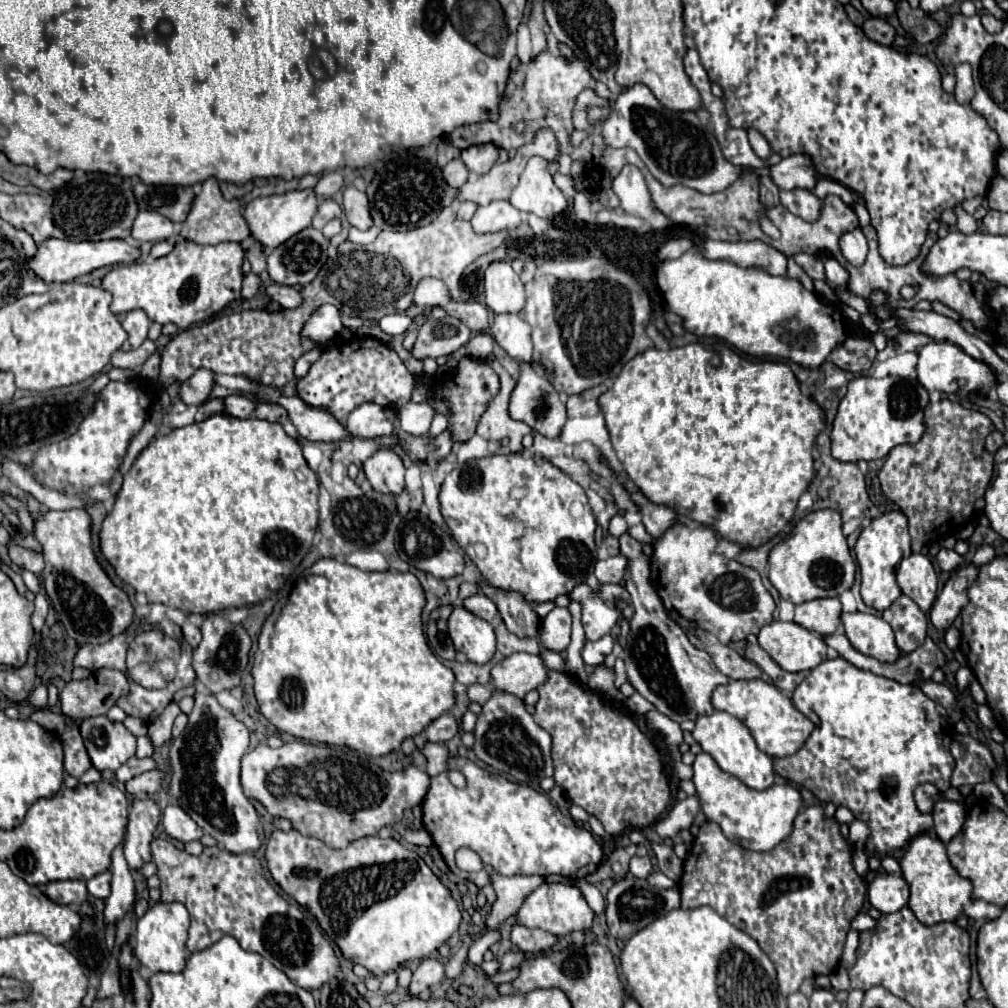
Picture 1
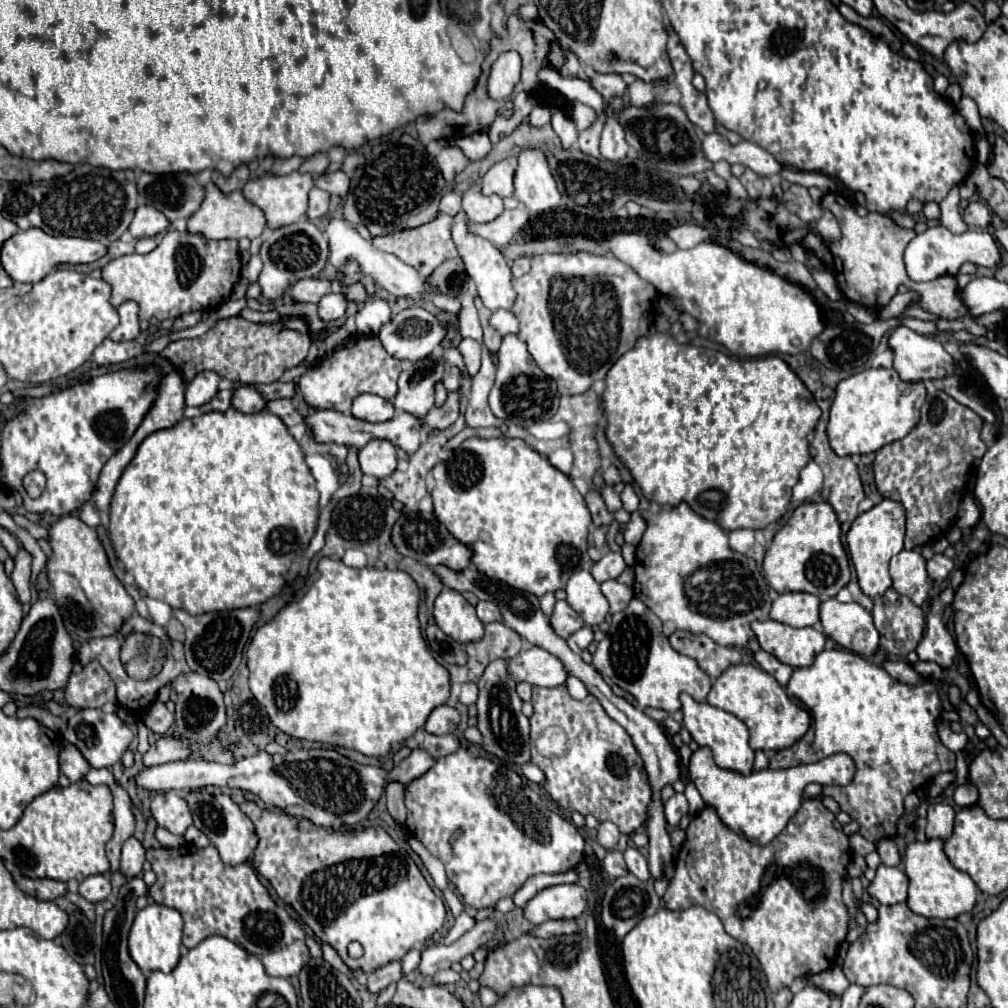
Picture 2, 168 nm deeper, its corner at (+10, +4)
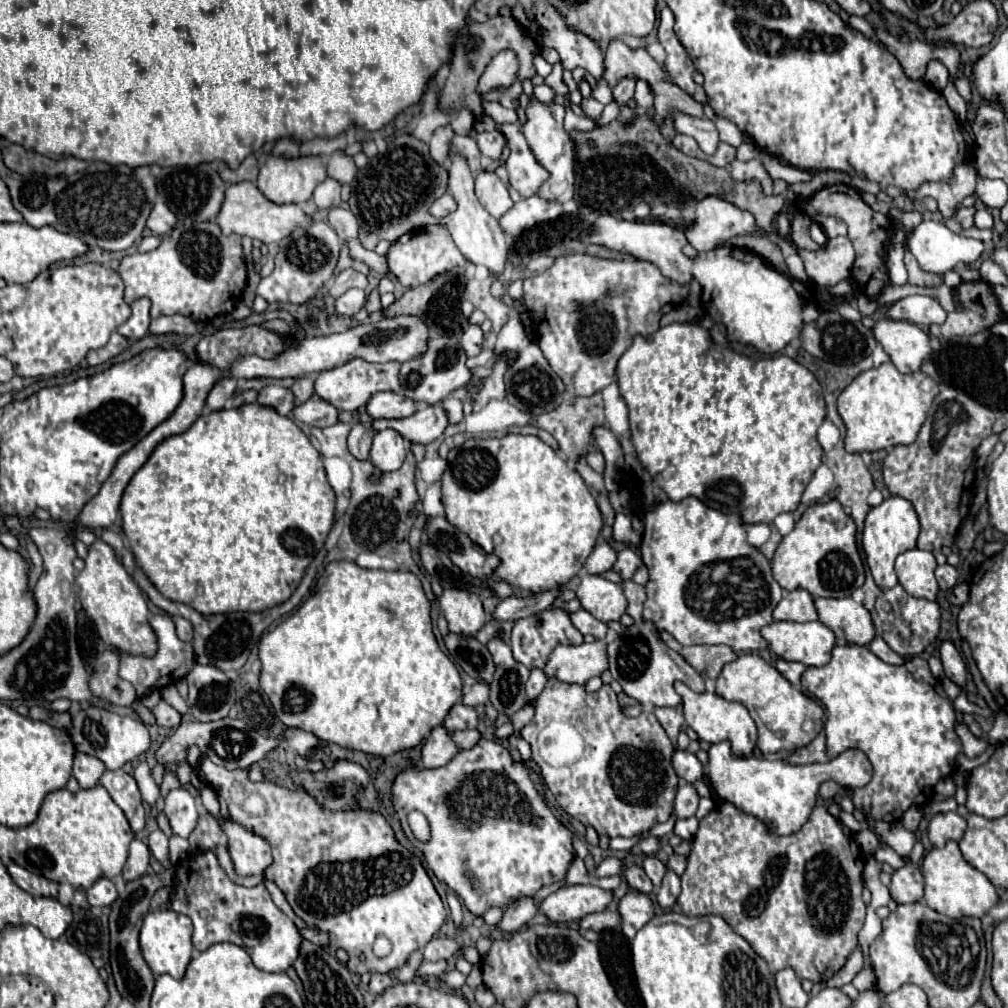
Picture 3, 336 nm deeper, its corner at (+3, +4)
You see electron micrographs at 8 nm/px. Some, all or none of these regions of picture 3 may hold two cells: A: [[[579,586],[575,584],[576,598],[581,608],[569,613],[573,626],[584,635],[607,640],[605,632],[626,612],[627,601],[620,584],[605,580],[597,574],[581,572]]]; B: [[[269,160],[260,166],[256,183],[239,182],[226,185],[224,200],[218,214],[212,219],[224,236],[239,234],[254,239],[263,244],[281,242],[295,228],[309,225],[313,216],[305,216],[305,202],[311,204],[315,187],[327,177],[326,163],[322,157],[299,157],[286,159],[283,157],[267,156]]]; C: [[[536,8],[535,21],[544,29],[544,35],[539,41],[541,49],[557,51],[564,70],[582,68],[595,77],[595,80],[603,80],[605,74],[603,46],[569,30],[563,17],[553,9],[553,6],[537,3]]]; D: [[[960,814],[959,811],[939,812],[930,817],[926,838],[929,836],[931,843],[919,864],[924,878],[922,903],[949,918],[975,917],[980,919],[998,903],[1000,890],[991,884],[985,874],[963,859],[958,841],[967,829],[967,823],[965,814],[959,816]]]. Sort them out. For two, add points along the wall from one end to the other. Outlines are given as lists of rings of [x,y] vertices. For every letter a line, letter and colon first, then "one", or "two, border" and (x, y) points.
A: two, border (581, 607), (600, 621), (606, 622), (609, 625)
B: two, border (256, 183), (256, 187), (274, 203), (296, 203), (304, 206)
C: one
D: two, border (957, 841), (949, 839), (941, 846), (930, 846)

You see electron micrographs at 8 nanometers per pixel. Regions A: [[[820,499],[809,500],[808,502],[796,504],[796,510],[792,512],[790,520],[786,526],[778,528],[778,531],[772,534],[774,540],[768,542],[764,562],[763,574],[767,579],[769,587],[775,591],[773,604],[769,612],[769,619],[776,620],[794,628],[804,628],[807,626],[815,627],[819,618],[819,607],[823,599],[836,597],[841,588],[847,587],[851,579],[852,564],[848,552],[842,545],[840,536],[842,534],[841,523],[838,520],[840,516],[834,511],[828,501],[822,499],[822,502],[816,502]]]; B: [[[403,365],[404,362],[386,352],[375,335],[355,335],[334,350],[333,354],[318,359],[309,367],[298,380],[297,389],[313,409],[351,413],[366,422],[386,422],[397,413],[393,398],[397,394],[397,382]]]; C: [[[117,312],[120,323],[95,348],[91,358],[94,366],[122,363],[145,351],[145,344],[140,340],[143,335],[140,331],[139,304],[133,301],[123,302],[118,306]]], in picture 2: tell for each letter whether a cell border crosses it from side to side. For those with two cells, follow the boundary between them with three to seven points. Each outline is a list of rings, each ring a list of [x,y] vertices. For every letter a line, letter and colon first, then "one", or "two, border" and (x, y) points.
A: two, border (776, 594), (786, 591), (808, 591), (821, 600)
B: two, border (392, 401), (375, 393), (360, 393), (352, 401), (350, 406), (351, 412)
C: two, border (108, 337), (115, 340), (139, 340)

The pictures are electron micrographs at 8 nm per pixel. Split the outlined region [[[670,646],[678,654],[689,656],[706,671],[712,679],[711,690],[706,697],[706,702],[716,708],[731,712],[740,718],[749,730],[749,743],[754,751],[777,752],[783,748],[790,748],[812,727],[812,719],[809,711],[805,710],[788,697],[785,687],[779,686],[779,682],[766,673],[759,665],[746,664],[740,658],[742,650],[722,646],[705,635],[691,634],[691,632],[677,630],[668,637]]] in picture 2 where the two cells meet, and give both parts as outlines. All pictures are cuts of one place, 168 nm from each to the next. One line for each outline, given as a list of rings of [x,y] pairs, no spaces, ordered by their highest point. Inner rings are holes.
[[[677,630],[668,637],[668,641],[678,654],[693,658],[712,680],[717,679],[728,666],[743,662],[743,658],[740,658],[742,650],[722,646],[705,635]]]
[[[743,661],[728,666],[717,679],[712,680],[711,690],[705,701],[716,708],[731,712],[746,724],[750,735],[749,743],[754,751],[763,750],[769,754],[790,748],[812,727],[811,714],[788,697],[785,687],[779,686],[774,676],[750,662],[751,664]]]

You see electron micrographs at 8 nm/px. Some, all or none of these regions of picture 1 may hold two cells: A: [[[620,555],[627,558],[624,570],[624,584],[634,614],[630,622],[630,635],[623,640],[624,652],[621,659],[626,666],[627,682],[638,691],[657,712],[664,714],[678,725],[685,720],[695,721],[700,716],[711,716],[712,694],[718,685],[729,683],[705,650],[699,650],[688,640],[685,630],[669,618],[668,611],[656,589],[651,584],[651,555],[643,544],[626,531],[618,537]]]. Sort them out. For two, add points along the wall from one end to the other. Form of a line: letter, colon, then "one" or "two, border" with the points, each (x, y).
A: one

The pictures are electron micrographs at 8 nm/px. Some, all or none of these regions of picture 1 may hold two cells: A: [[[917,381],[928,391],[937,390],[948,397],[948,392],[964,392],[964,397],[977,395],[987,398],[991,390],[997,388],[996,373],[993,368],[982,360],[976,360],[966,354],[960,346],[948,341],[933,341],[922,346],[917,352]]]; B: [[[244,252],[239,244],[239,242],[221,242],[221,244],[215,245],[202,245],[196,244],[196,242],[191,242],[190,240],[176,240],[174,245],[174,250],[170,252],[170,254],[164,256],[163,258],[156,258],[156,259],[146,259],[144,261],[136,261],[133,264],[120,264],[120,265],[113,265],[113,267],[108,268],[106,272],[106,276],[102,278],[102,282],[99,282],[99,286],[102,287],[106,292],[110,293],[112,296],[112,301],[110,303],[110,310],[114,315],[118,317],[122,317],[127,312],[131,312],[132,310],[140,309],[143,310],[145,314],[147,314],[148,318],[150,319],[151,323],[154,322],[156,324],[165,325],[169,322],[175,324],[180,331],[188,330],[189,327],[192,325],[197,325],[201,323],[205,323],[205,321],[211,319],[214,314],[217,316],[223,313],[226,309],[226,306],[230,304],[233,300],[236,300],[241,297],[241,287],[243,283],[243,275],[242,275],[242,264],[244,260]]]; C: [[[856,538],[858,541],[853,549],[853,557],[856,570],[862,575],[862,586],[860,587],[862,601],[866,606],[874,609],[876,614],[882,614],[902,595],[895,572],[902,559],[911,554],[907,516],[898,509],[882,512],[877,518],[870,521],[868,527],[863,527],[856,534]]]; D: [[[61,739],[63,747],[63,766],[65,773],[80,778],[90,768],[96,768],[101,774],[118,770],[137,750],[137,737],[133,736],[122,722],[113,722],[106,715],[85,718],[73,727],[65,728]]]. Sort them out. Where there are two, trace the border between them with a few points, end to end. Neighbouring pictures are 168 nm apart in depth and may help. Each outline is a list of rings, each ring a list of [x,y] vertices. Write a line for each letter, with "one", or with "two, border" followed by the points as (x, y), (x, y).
A: one
B: one
C: one
D: two, border (78, 724), (84, 748), (93, 766)

